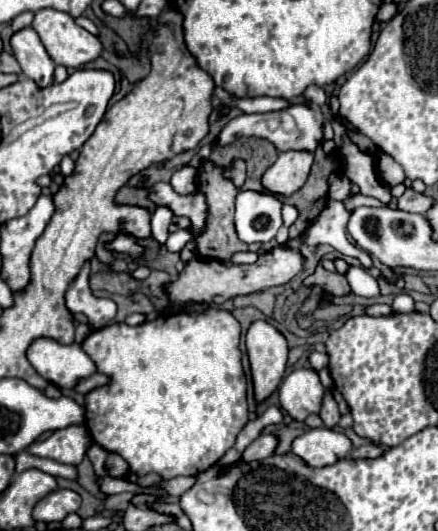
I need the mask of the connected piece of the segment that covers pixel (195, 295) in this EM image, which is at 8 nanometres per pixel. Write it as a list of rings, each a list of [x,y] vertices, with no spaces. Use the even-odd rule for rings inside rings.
[[[275,247],[269,253],[261,253],[257,263],[253,265],[225,265],[217,259],[201,259],[193,257],[185,269],[181,271],[179,279],[165,285],[165,293],[169,295],[171,303],[181,303],[181,309],[187,309],[195,303],[225,303],[237,295],[247,295],[255,291],[263,291],[275,285],[285,285],[291,277],[295,277],[303,269],[303,259],[297,251]]]

